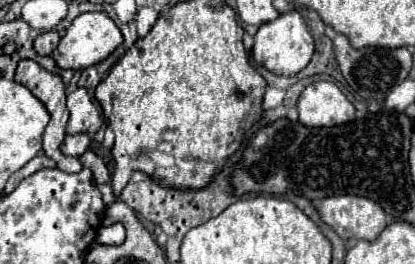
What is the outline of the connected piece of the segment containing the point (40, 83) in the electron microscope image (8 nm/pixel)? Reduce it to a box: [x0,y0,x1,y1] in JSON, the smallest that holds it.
[16,60,82,172]

